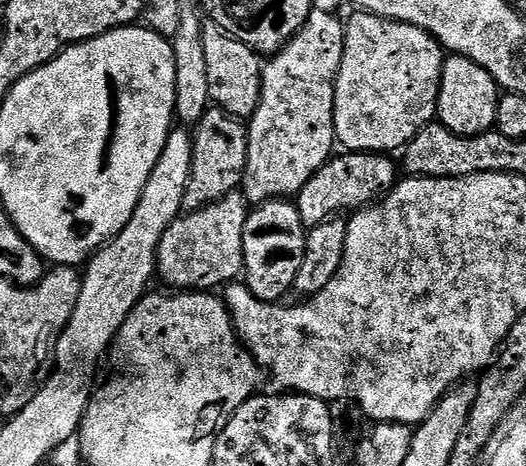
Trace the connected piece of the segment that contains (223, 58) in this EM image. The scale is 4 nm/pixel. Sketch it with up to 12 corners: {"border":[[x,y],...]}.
{"border":[[203,25],[210,100],[245,119],[261,101],[260,54]]}

